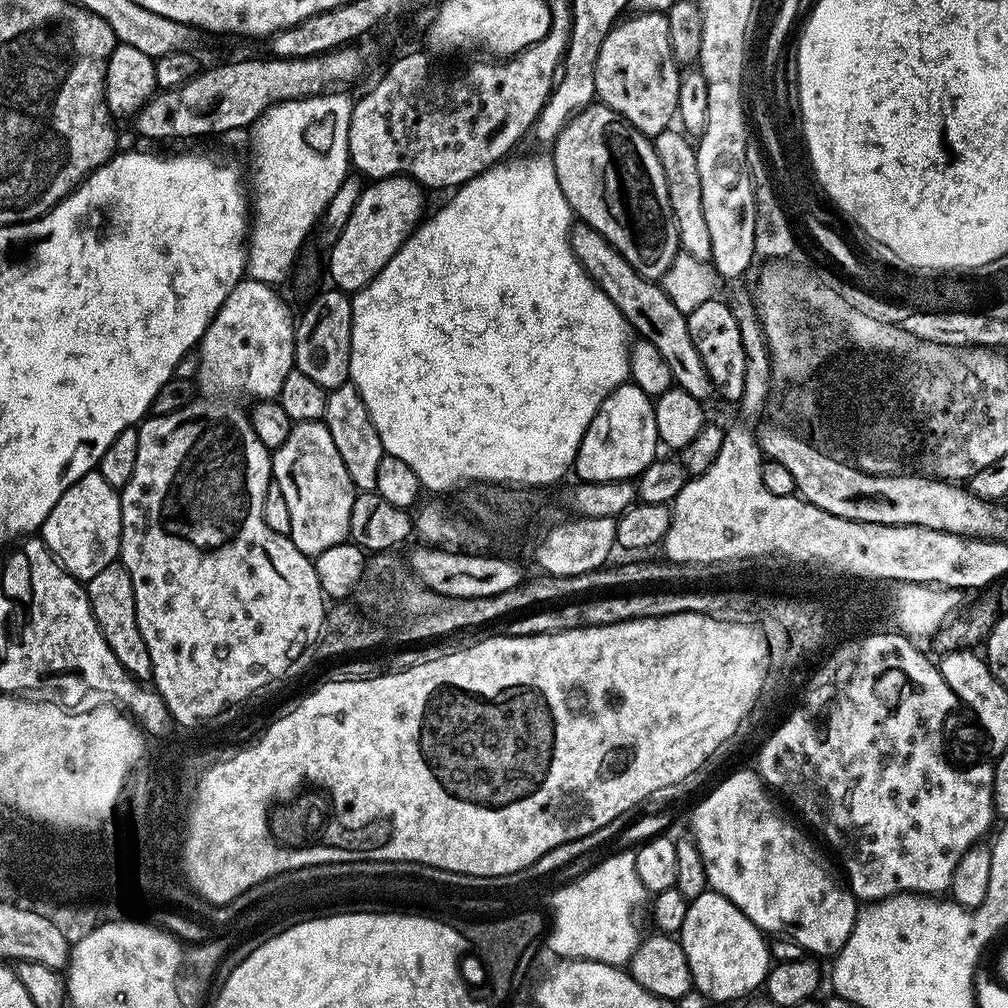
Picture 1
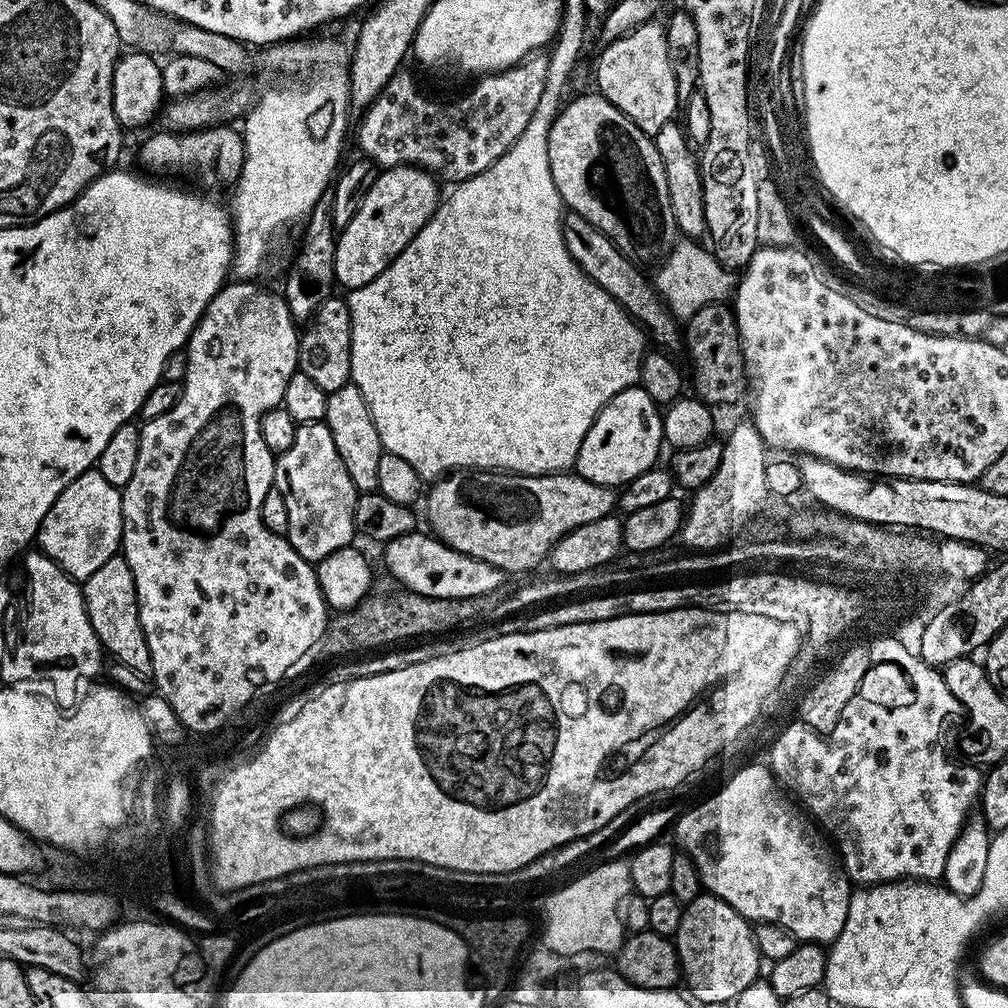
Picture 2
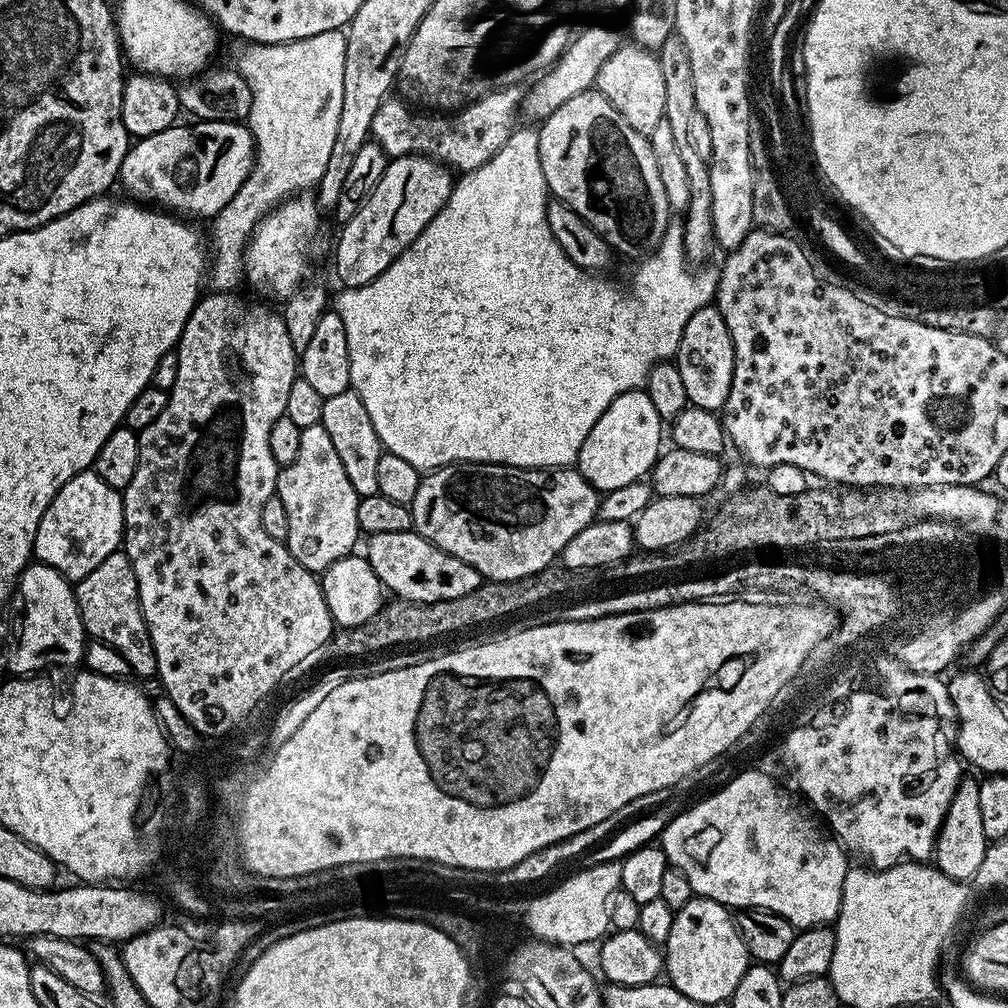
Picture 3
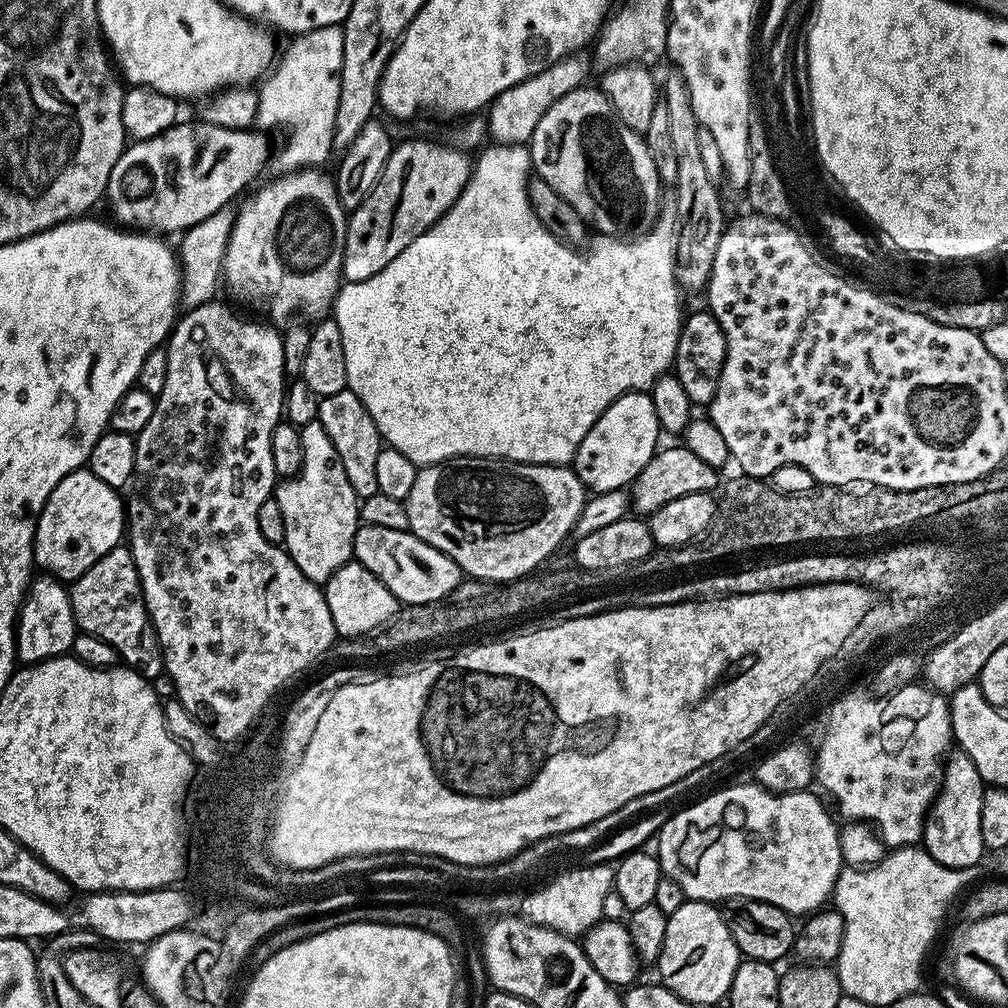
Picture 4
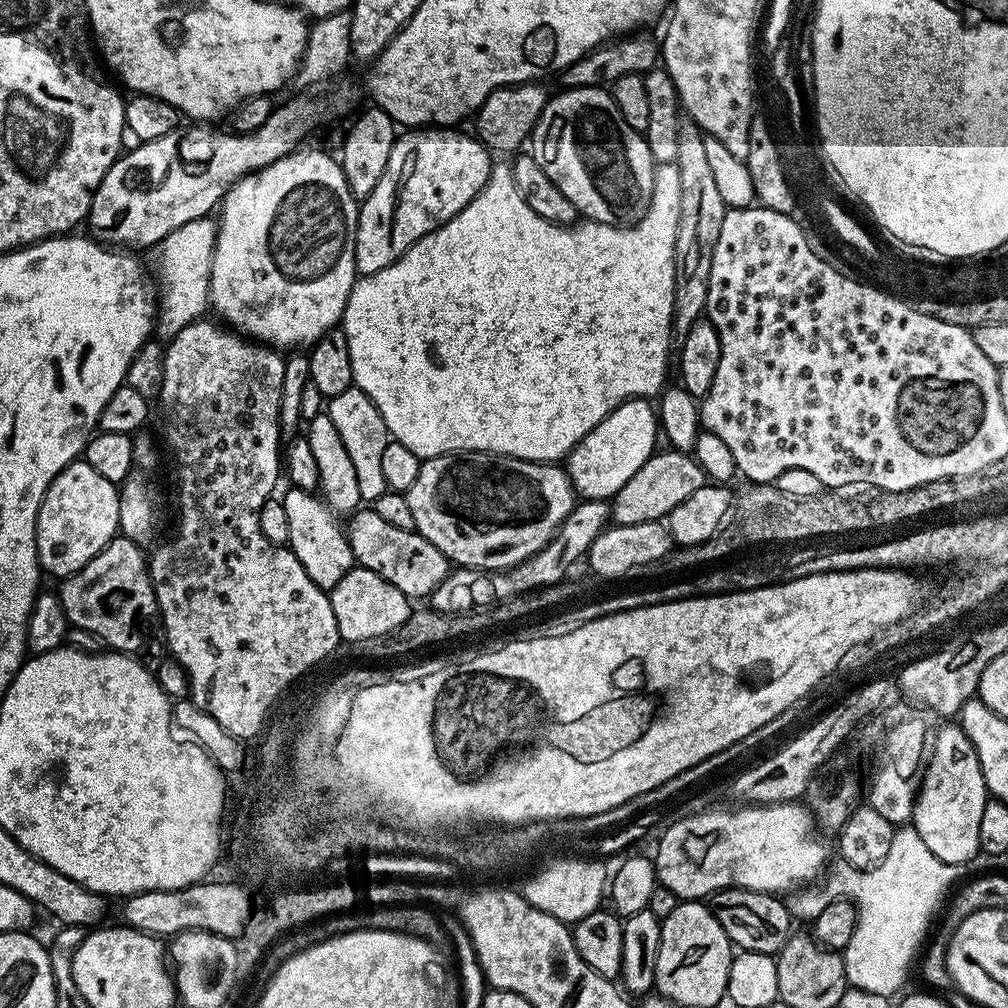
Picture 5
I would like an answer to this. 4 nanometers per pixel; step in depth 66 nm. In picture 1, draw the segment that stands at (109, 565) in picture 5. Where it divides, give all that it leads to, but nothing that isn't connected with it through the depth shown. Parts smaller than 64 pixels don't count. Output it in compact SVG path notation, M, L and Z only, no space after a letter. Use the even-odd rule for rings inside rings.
M113 562L106 570L98 570L94 578L86 581L88 601L92 607L94 618L110 646L114 650L114 658L122 662L122 666L135 680L148 682L152 679L152 663L146 650L146 642L142 642L142 634L138 630L136 603L134 602L134 586L130 574L123 564Z

